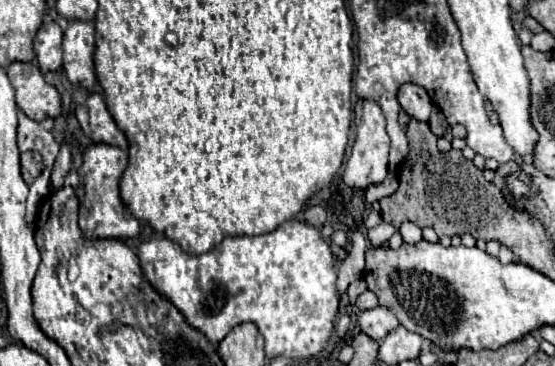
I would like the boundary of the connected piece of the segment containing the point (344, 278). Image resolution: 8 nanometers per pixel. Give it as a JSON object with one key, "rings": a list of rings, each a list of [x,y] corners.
{"rings":[[[353,233],[353,241],[351,243],[353,243],[353,247],[351,247],[347,259],[339,267],[339,277],[337,277],[337,293],[339,293],[339,299],[347,291],[349,283],[353,283],[355,279],[361,277],[363,267],[365,267],[365,249],[367,249],[365,237],[361,233]]]}

